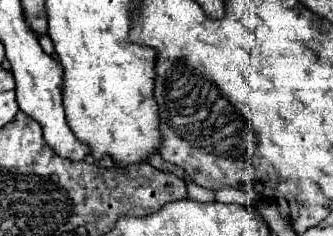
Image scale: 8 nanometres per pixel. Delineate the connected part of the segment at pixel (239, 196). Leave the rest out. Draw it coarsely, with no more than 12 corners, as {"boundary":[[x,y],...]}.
{"boundary":[[226,186],[215,192],[215,200],[246,206],[246,192]]}

